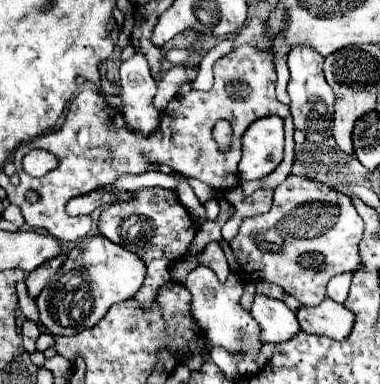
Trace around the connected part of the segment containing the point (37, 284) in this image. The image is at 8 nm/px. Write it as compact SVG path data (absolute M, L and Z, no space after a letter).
M59 255L59 257L51 259L51 261L47 261L47 265L39 267L39 269L35 269L35 271L31 271L31 273L27 275L25 283L27 283L27 291L29 291L29 295L33 295L33 299L39 297L39 293L41 293L43 287L49 283L51 275L57 273L57 269L63 265L63 261L65 261L65 255Z

